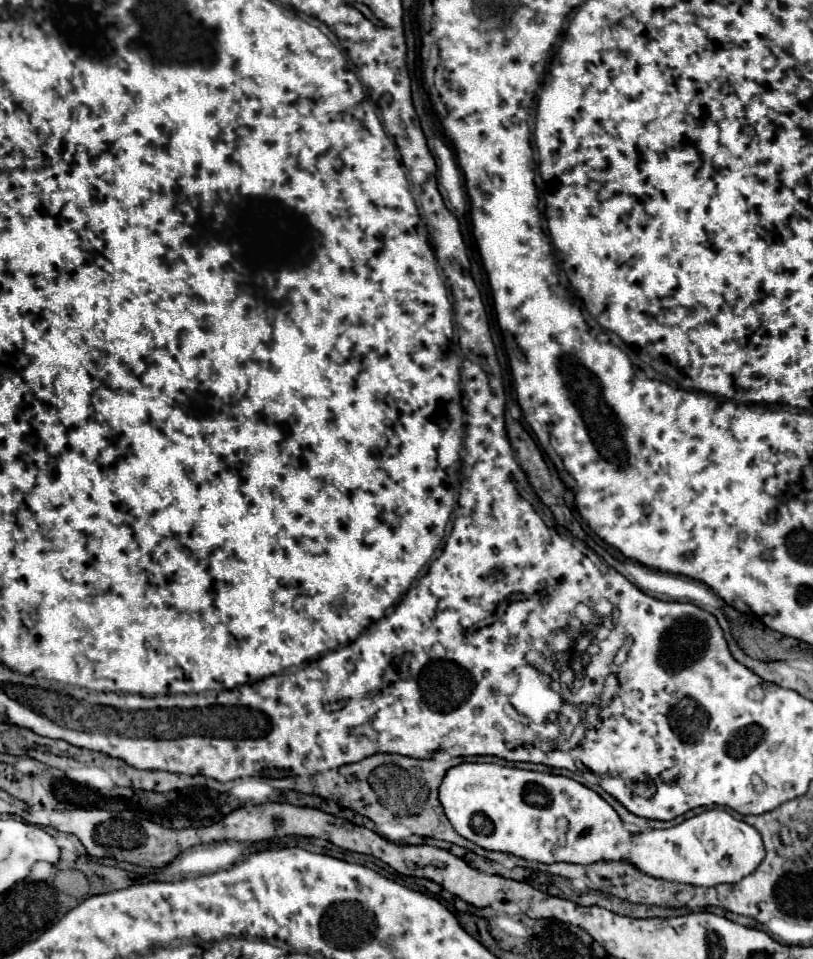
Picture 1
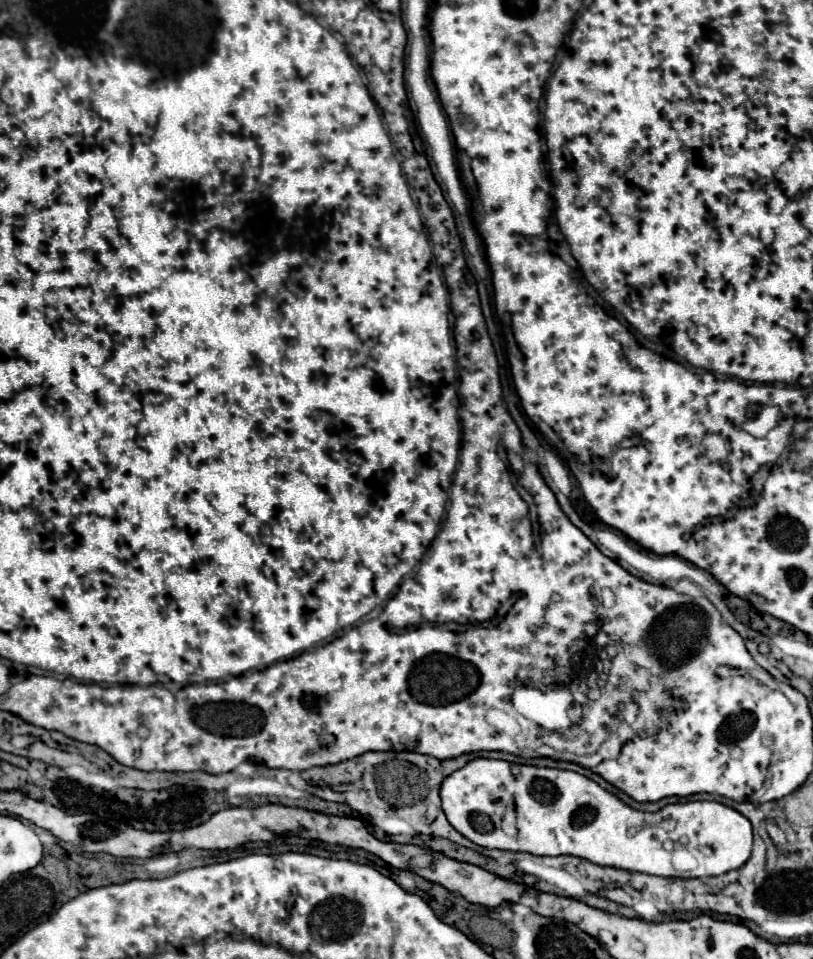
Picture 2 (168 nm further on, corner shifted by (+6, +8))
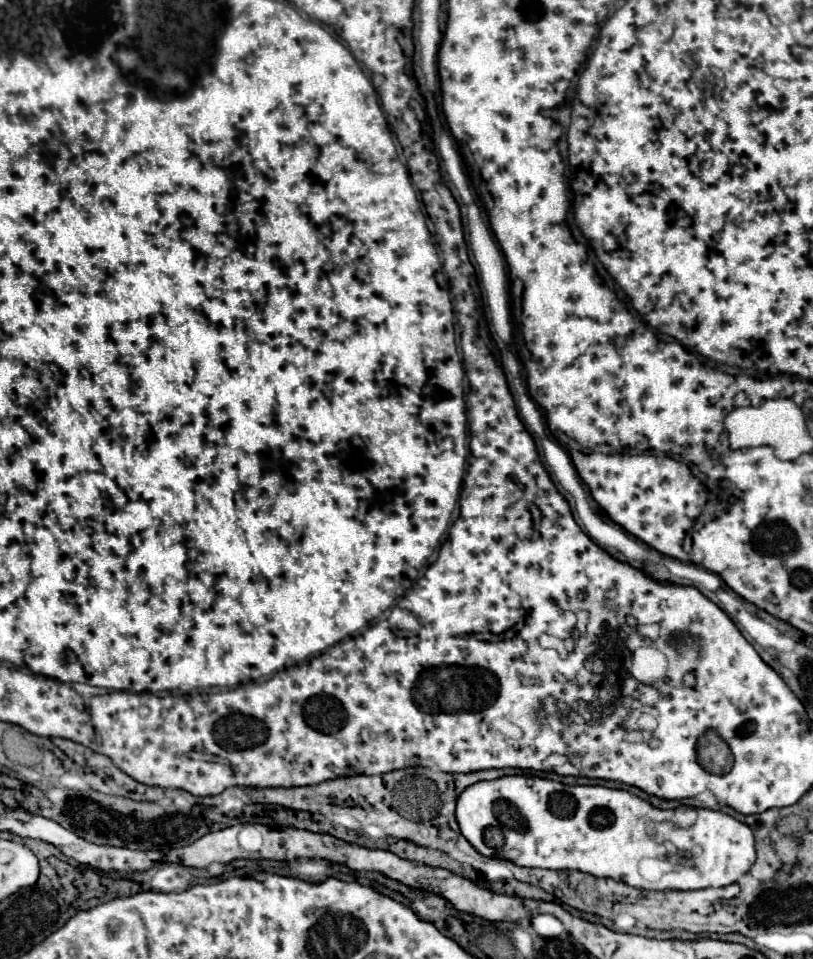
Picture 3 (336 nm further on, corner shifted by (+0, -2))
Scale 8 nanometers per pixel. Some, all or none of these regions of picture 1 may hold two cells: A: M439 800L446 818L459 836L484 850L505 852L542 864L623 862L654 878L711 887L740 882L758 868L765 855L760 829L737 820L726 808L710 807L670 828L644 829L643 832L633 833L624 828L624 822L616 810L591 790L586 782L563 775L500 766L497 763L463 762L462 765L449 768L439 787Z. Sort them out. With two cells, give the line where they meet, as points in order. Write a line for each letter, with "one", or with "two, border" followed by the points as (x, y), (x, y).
A: one

